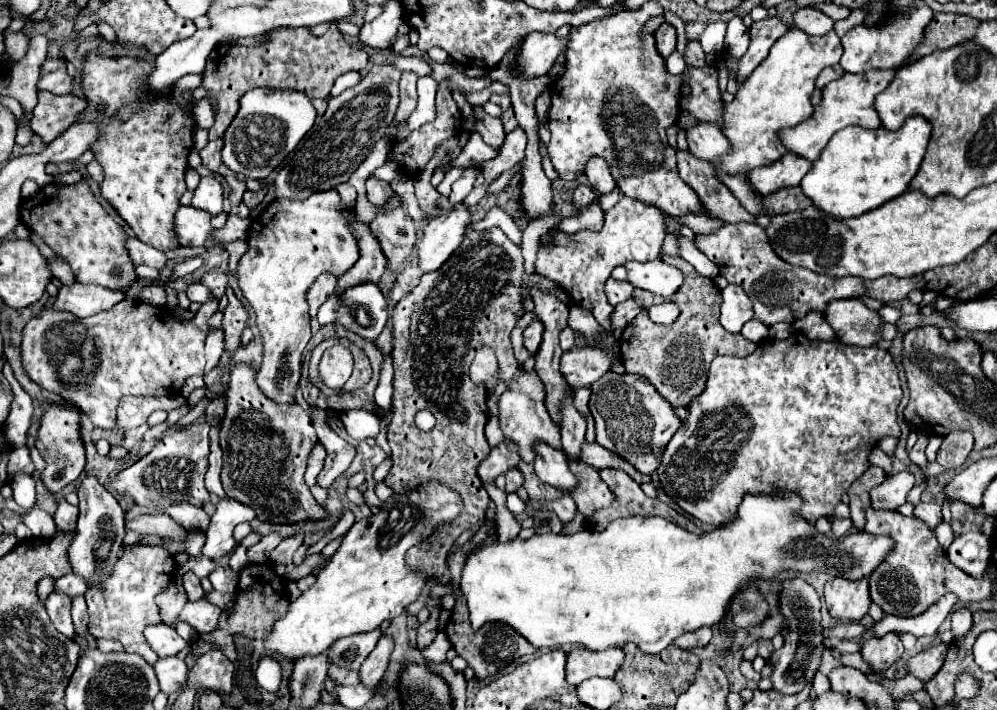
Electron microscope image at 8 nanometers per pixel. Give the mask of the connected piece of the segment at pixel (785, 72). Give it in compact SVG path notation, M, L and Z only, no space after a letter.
M792 26L784 36L780 36L774 42L774 46L770 48L768 58L740 84L734 100L724 104L722 134L728 138L730 150L726 154L722 154L720 158L716 158L716 166L726 174L736 176L736 174L754 170L758 166L768 166L768 164L776 162L780 156L784 156L786 150L784 150L784 146L780 146L780 140L778 140L780 130L792 128L792 126L804 122L808 116L812 116L814 106L810 104L810 96L814 92L814 82L816 82L818 74L822 72L822 68L838 64L840 56L842 56L842 44L840 44L840 38L836 36L834 30L830 30L824 36L808 36L800 28Z

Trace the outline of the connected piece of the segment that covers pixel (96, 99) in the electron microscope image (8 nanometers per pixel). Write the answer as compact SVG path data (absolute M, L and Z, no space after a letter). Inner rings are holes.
M90 52L82 60L82 90L88 100L88 108L78 116L74 124L80 122L98 122L100 134L96 142L90 146L94 160L104 168L104 180L100 182L100 194L108 200L108 204L120 214L120 218L134 230L136 238L144 244L156 248L156 250L172 250L178 248L176 242L172 242L172 214L176 214L176 208L180 206L180 196L186 192L184 184L184 172L188 168L188 154L192 150L192 134L194 134L194 116L174 100L176 88L170 86L166 94L154 94L148 88L148 74L154 70L154 62L148 62L144 58L106 58L96 52ZM100 102L106 102L108 108L104 114L96 112L96 106ZM120 110L132 110L132 116L116 124L112 118L120 114Z

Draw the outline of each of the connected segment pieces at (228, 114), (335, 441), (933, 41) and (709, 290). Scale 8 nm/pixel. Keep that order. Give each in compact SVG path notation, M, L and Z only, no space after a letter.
M330 24L330 30L324 36L312 36L308 28L277 28L274 32L266 34L268 40L264 44L254 48L244 46L230 46L228 54L220 58L218 70L214 74L203 73L202 84L210 90L210 94L218 100L218 114L216 122L210 128L210 142L200 152L202 166L224 176L224 180L230 186L230 204L242 202L242 194L246 192L246 184L242 184L232 170L228 170L222 162L220 150L224 144L224 132L234 120L238 112L238 100L256 86L266 88L278 88L278 90L296 90L306 94L308 98L326 98L330 94L330 88L334 80L350 70L362 70L368 64L368 54L362 48L352 48L336 24Z
M310 408L310 416L312 416L312 424L316 428L316 436L318 436L318 442L326 448L328 456L326 456L326 462L324 462L324 468L322 472L318 474L318 486L322 488L330 488L330 484L343 474L356 450L344 442L330 426L328 426L328 414L326 410L322 408Z
M938 12L928 28L924 32L924 38L920 42L920 46L914 50L914 54L910 54L910 58L906 60L908 62L914 62L922 56L928 56L936 50L948 50L956 44L964 44L968 38L972 38L972 34L976 32L976 26L980 22L970 18L970 16L962 16L962 14L942 14Z
M662 256L664 262L684 270L684 284L680 290L670 298L680 308L680 316L676 318L674 324L664 326L656 324L648 318L648 310L652 304L666 302L660 296L648 294L646 290L634 290L634 298L638 304L644 306L644 310L624 328L622 338L620 338L620 358L626 370L642 370L642 376L652 382L656 390L668 402L678 408L686 406L700 390L704 390L704 382L708 376L708 366L712 358L716 356L748 356L756 350L754 342L748 342L742 334L728 334L720 322L720 292L712 284L712 280L702 278L686 260L682 258L672 258L672 256Z

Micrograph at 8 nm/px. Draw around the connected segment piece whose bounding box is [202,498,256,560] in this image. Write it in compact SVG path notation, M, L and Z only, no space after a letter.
M222 498L216 514L210 518L210 524L206 528L206 544L202 546L202 554L210 560L218 560L230 554L236 546L232 538L234 526L238 526L240 522L250 522L254 518L256 512L248 510L248 506L230 498Z

